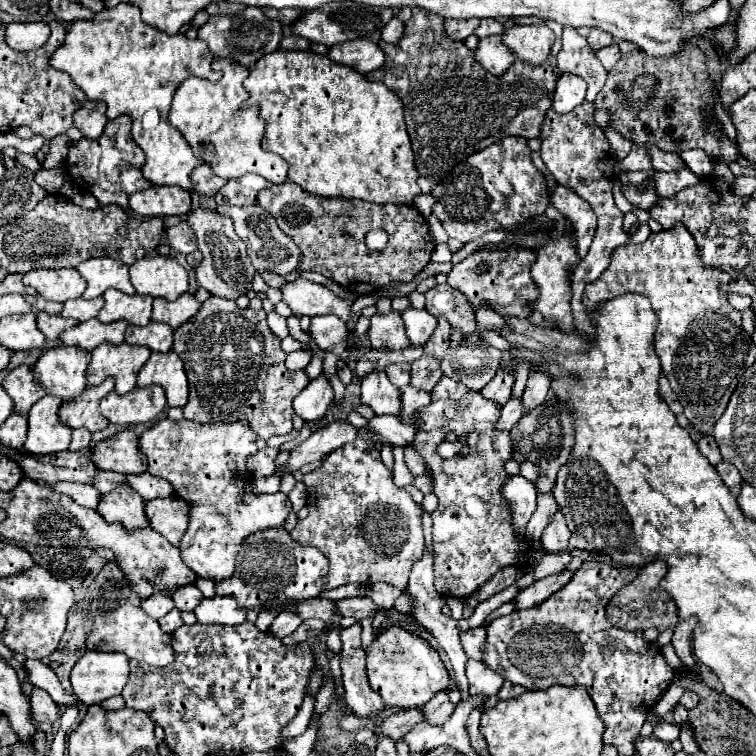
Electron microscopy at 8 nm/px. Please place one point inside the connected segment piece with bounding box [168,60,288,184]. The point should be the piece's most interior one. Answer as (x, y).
(213, 118)

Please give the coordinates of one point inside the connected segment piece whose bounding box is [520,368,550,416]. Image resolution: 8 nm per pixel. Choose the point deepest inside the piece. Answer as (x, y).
(537, 387)

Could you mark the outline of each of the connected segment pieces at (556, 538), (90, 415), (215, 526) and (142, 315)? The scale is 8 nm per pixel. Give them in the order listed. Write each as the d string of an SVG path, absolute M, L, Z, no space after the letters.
M558 510L554 516L554 522L544 530L540 544L548 554L560 554L568 550L568 540L570 540L570 530L566 526L564 516L560 516L560 510Z
M88 386L76 400L62 402L58 416L60 422L70 428L86 428L88 432L100 432L108 426L108 420L100 416L98 402L102 398L98 386Z
M160 420L150 430L146 430L140 436L140 450L148 458L148 472L154 476L160 476L168 480L174 486L174 494L184 498L192 504L190 508L190 524L188 530L180 542L182 560L200 576L208 580L226 580L234 574L236 556L244 544L244 540L254 534L268 528L282 528L286 524L290 508L286 506L288 494L276 492L276 494L252 494L250 482L252 476L246 470L246 456L254 454L256 448L256 432L250 428L246 420L236 422L208 422L208 424L196 424L190 420Z
M106 290L104 292L104 308L98 314L98 320L102 324L110 324L116 320L126 320L134 326L146 326L150 322L152 312L152 300L150 296L128 296L120 290Z

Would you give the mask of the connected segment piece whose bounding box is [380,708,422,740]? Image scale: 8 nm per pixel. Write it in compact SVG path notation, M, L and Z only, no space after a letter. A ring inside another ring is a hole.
M412 708L412 710L406 710L406 712L402 712L402 714L396 714L396 716L390 716L384 724L382 724L382 728L380 728L380 732L384 734L384 736L390 736L392 740L400 740L400 736L404 736L414 724L418 724L422 720L422 712L418 710L418 708Z

